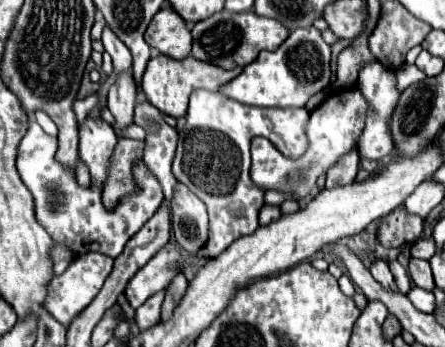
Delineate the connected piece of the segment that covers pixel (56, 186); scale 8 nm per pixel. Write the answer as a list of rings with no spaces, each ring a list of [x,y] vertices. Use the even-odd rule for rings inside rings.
[[[29,117],[27,125],[27,133],[17,147],[17,171],[33,195],[39,225],[45,227],[55,243],[69,245],[75,255],[83,255],[87,251],[97,251],[113,259],[121,255],[125,243],[145,225],[145,221],[149,221],[163,201],[163,191],[157,177],[149,173],[143,161],[137,161],[133,167],[133,181],[137,189],[121,197],[113,209],[105,209],[101,201],[101,187],[95,183],[81,187],[73,169],[55,159],[57,137],[47,135],[33,117]]]

